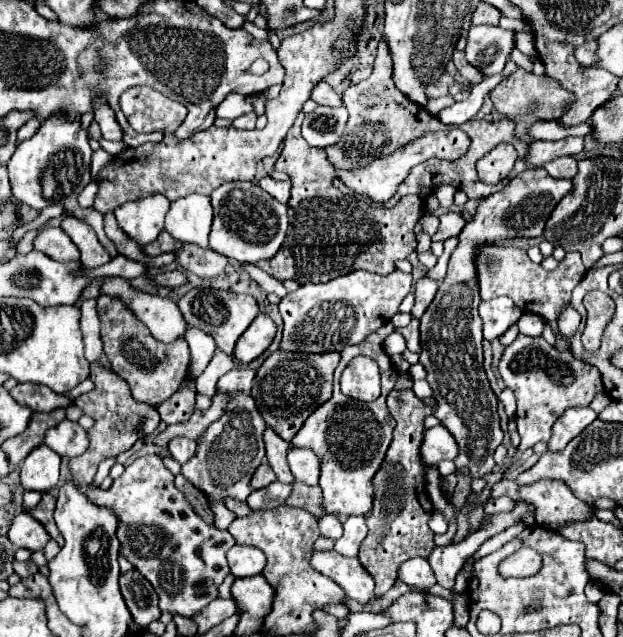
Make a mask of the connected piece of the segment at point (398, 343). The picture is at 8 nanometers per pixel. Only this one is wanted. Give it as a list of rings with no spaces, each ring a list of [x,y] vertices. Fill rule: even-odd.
[[[394,331],[392,335],[388,335],[386,337],[386,343],[384,343],[384,351],[386,351],[386,355],[396,355],[396,353],[404,353],[406,351],[406,343],[404,343],[404,337],[398,333],[398,331]]]

